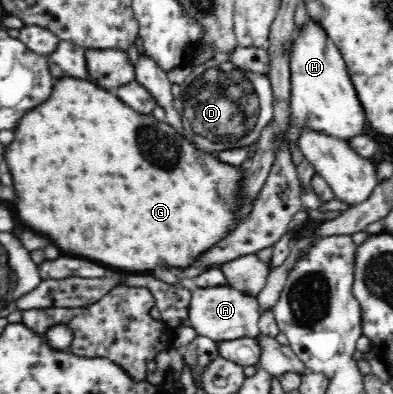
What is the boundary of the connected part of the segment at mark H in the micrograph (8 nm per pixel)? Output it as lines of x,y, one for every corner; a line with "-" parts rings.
308,18
298,37
293,39
289,66
291,69
290,129
286,140
297,147
303,130
322,132
344,141
364,135
366,112
358,100
346,62
334,42
330,41
324,28

